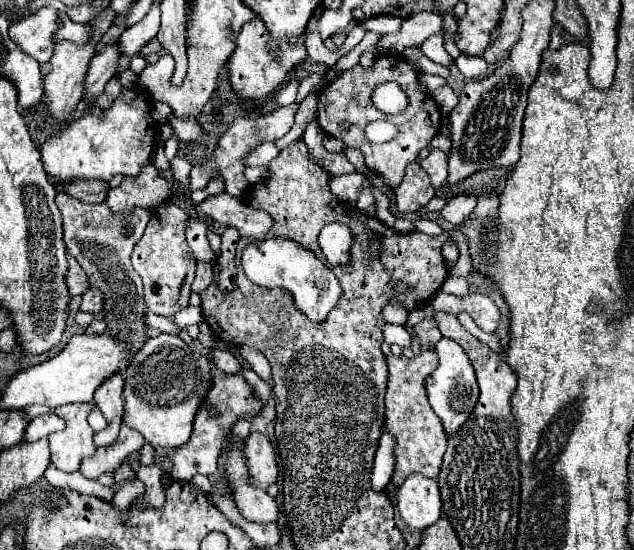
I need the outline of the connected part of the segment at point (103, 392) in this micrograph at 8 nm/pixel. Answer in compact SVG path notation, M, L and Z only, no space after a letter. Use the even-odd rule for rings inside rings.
M115 374L115 378L111 378L111 382L105 382L95 392L93 402L103 412L105 420L107 420L107 428L93 436L95 446L109 446L111 442L115 442L121 422L123 422L123 396L121 394L123 394L121 374Z

